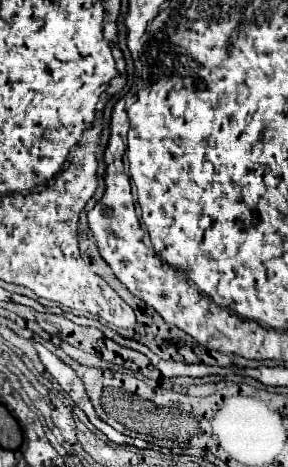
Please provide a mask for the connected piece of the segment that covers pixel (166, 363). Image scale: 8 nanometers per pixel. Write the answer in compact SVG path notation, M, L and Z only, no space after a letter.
M125 338L125 346L133 348L133 350L139 350L143 352L151 364L163 374L163 376L195 376L195 378L201 378L201 376L209 376L209 374L227 374L225 368L221 366L209 366L209 364L185 364L185 362L175 362L175 360L161 360L155 352L151 352L147 346L139 344L137 340L127 340Z

